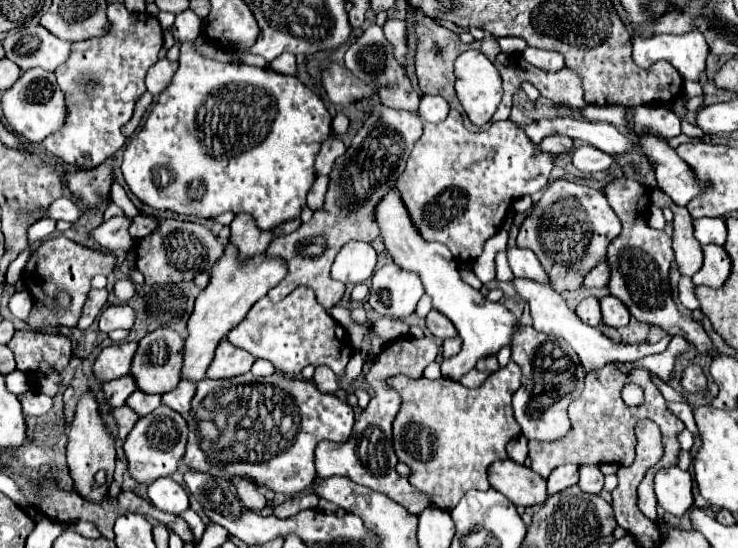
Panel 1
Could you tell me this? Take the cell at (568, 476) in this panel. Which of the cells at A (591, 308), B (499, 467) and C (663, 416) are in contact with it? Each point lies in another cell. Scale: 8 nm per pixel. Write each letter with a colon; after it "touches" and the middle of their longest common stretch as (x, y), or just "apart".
A: apart
B: touches (546, 488)
C: touches (560, 466)

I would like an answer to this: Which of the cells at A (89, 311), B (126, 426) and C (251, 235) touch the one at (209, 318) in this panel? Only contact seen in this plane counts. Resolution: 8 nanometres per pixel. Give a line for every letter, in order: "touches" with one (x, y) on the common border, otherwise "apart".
A: apart
B: apart
C: touches (238, 256)

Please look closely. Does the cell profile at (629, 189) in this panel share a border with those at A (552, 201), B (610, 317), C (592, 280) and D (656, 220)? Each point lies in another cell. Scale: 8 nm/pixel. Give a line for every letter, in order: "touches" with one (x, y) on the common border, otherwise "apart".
A: touches (618, 217)
B: touches (622, 302)
C: touches (609, 272)
D: touches (648, 222)

